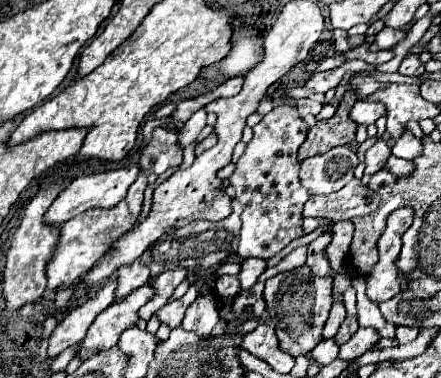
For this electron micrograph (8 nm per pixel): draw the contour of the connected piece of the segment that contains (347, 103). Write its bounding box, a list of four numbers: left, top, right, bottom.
[298,88,358,160]

